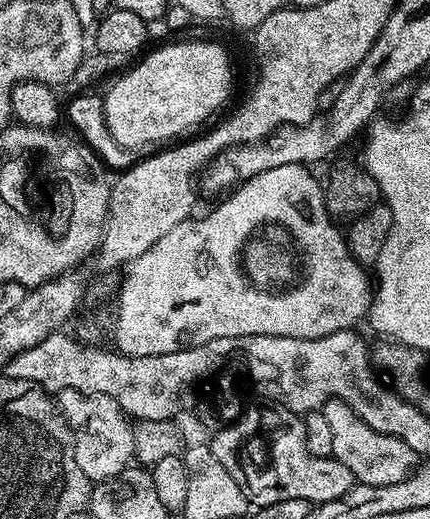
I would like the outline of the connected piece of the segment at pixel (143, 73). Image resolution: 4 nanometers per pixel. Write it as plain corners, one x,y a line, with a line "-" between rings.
180,41
177,45
164,45
161,49
154,50
145,61
138,62
129,73
123,73
124,72
121,72
119,76
116,77
121,76
109,87
108,93
105,92
103,94
106,127
110,131
110,135
112,135
118,143
122,143
122,147
140,149
144,147
147,141
164,141
160,143
171,142
173,139
176,139
171,139
171,137
176,137
179,133
184,133
187,129
192,129
195,125
202,124
207,117
214,116
215,113
227,103
228,96
232,93
232,61
228,58
227,51
224,50
222,46
215,45
212,41

